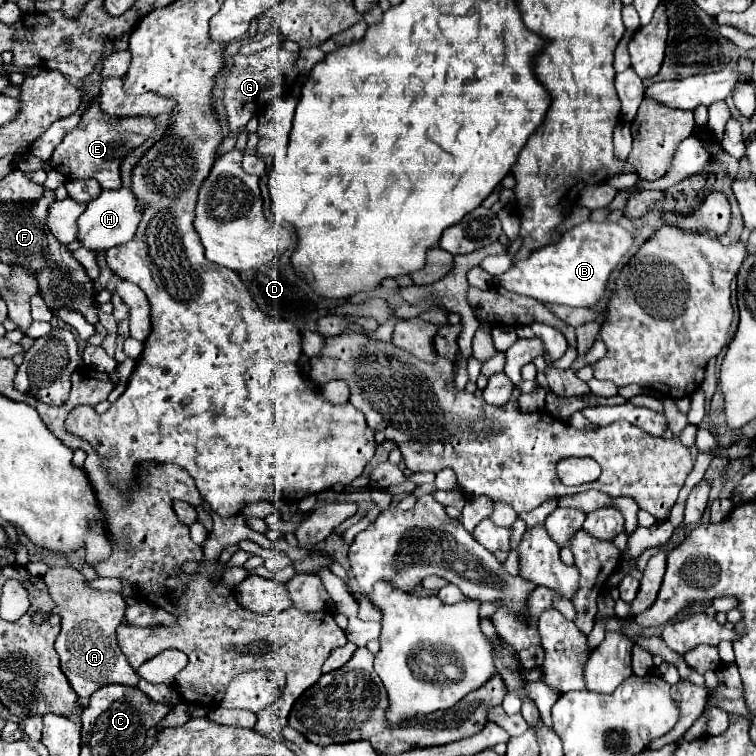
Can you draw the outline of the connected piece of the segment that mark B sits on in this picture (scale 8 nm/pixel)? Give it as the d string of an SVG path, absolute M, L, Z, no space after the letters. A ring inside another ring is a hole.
M586 221L566 231L556 243L532 251L526 259L514 259L512 267L494 277L492 283L518 295L534 297L544 303L570 307L592 307L604 295L606 281L618 259L632 247L632 235L618 223Z

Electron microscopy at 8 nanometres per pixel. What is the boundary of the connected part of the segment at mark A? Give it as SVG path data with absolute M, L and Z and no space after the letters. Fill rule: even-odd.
M52 567L44 575L44 583L48 587L50 597L56 607L54 613L62 617L62 631L54 643L62 673L66 675L70 687L78 697L90 697L96 689L108 683L122 685L138 685L136 671L128 665L126 657L118 649L116 643L116 627L124 619L124 597L120 593L104 593L90 589L84 583L84 575L72 567Z

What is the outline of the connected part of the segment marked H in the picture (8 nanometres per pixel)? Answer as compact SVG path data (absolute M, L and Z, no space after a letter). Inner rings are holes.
M120 187L116 191L102 191L102 195L90 201L86 205L86 211L78 217L78 241L82 243L82 247L94 253L124 245L134 237L136 227L140 223L140 215L142 211L138 211L138 201L128 187Z

